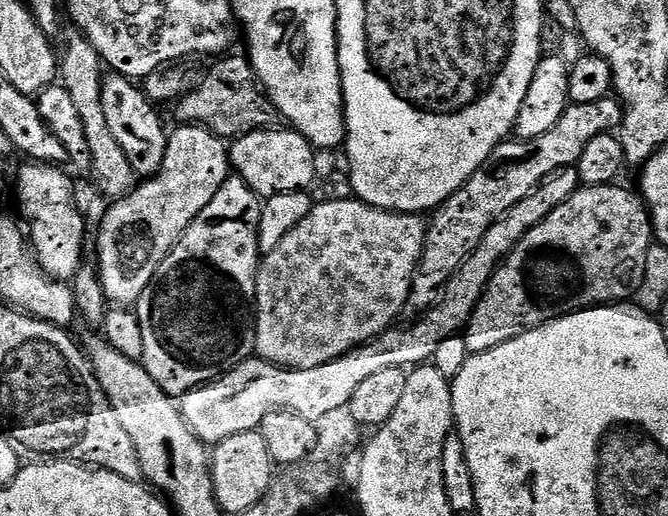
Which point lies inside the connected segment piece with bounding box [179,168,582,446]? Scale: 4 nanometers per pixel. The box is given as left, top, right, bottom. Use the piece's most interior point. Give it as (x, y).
(237, 403)

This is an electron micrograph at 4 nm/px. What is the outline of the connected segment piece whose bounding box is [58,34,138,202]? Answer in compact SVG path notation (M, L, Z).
M83 34L76 37L62 48L62 59L58 64L58 76L64 88L70 90L70 98L74 98L74 106L86 126L86 140L90 142L91 171L94 170L98 182L109 201L117 201L128 196L138 185L138 177L134 166L130 166L130 158L126 158L126 150L118 146L118 138L110 134L110 125L106 122L106 110L102 108L102 86L106 75L106 65L100 58L98 50Z

